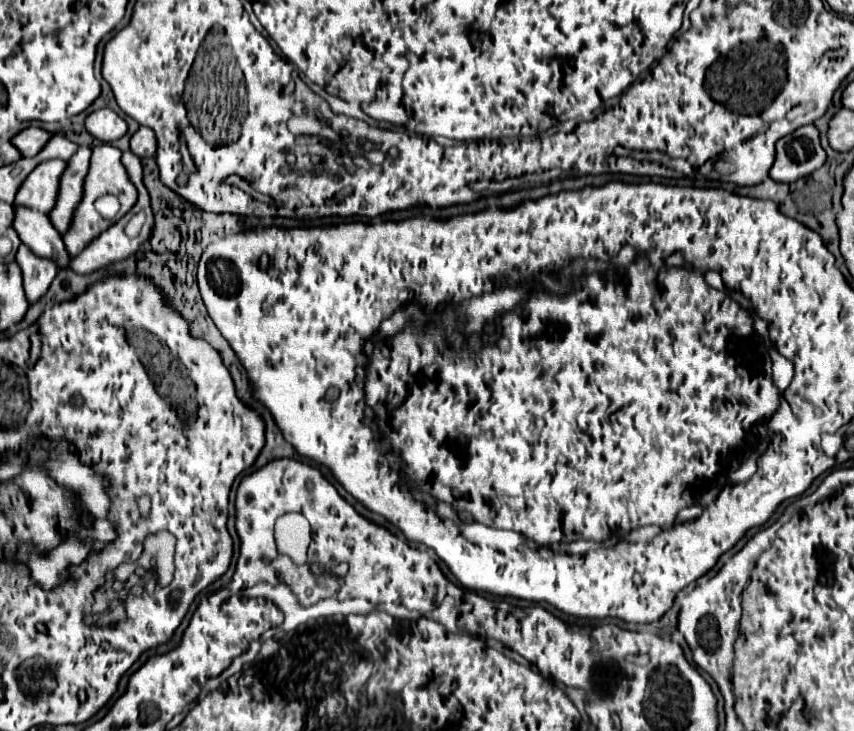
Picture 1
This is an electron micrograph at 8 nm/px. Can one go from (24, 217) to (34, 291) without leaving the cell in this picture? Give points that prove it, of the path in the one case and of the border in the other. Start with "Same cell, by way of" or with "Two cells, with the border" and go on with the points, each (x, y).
Two cells, with the border (22, 243), (25, 244), (25, 246), (28, 246), (37, 256), (48, 258), (49, 260), (54, 260), (58, 264), (58, 269)

